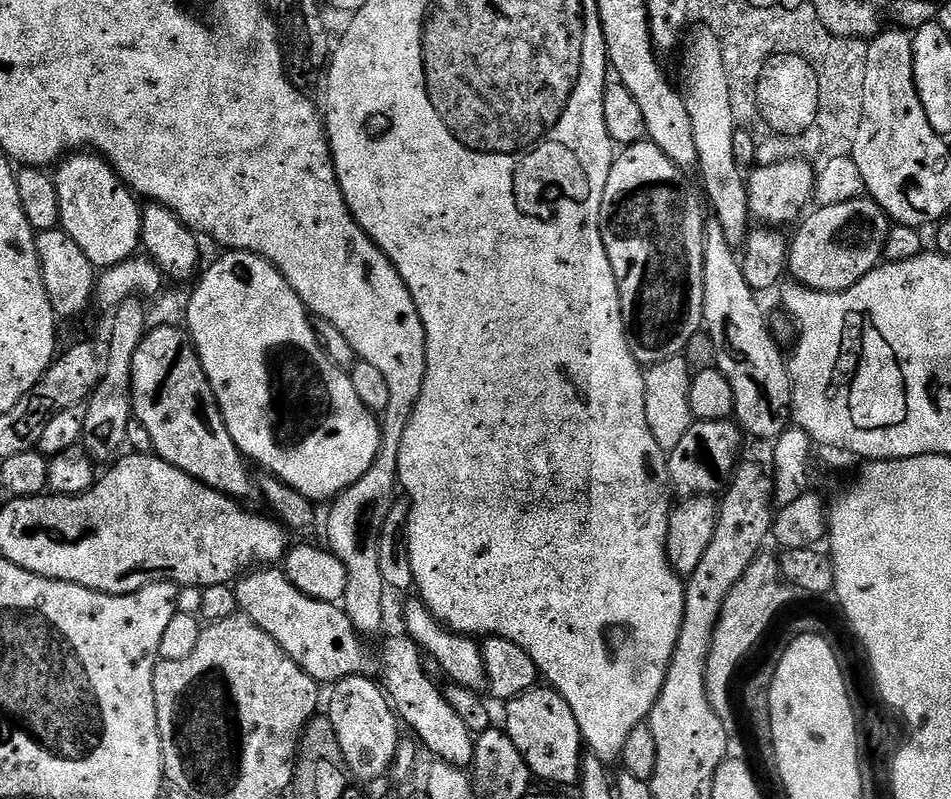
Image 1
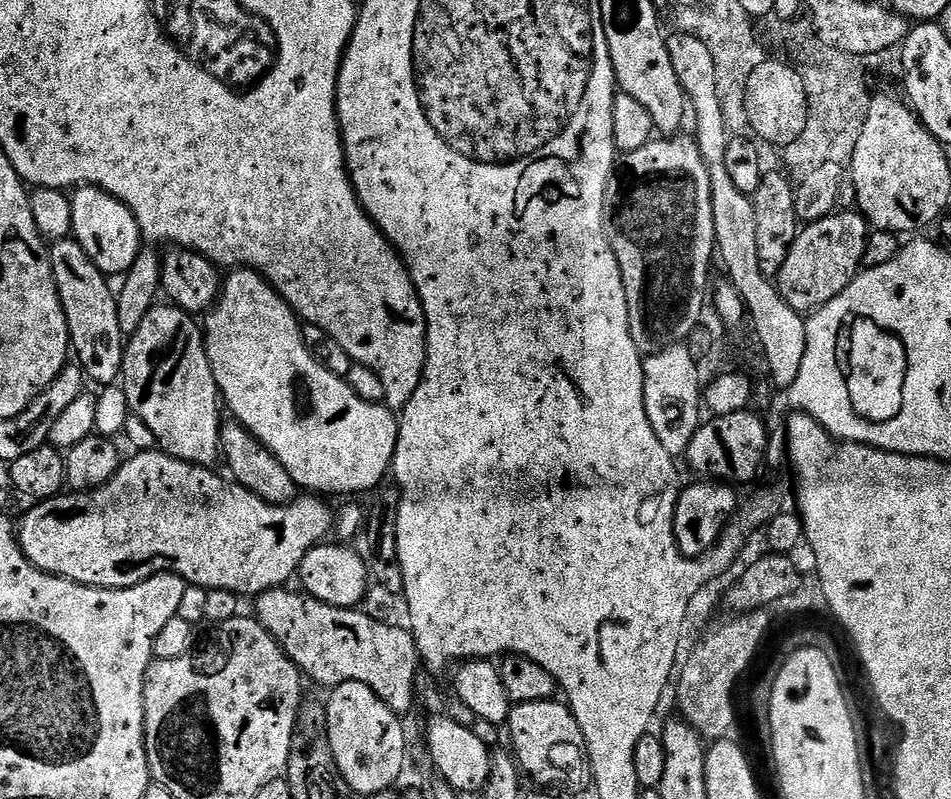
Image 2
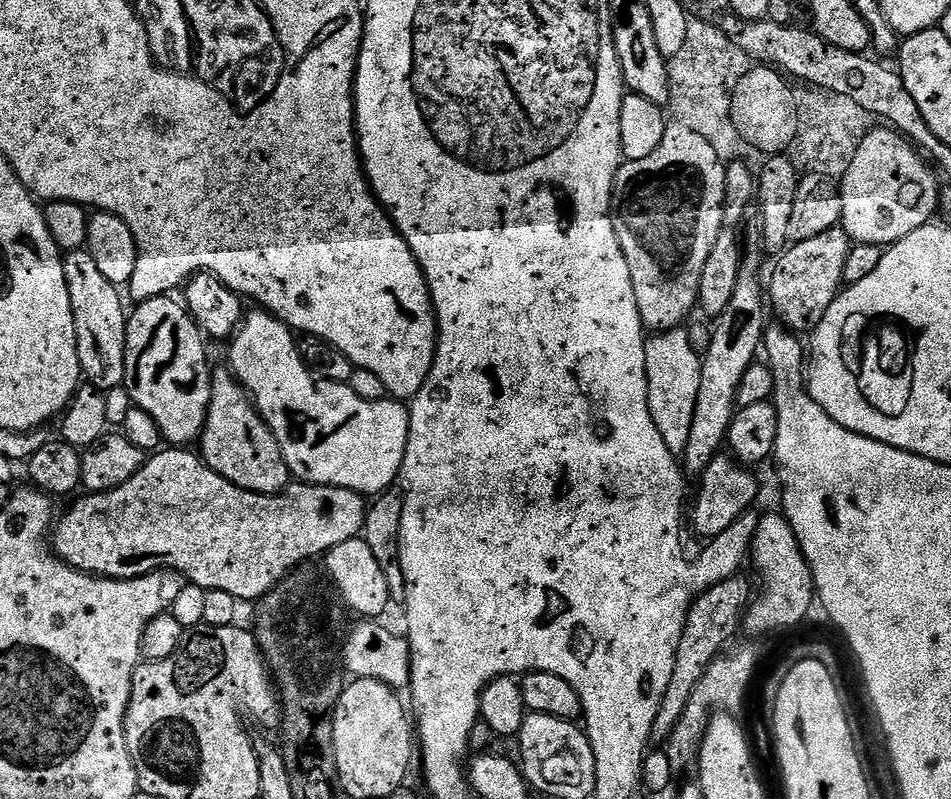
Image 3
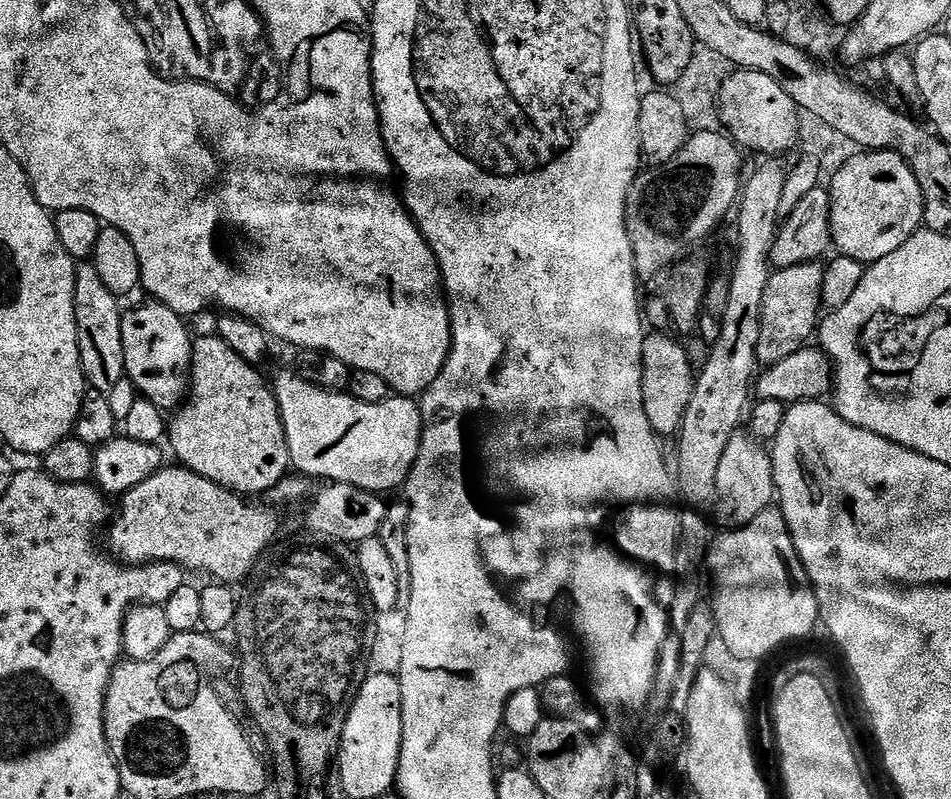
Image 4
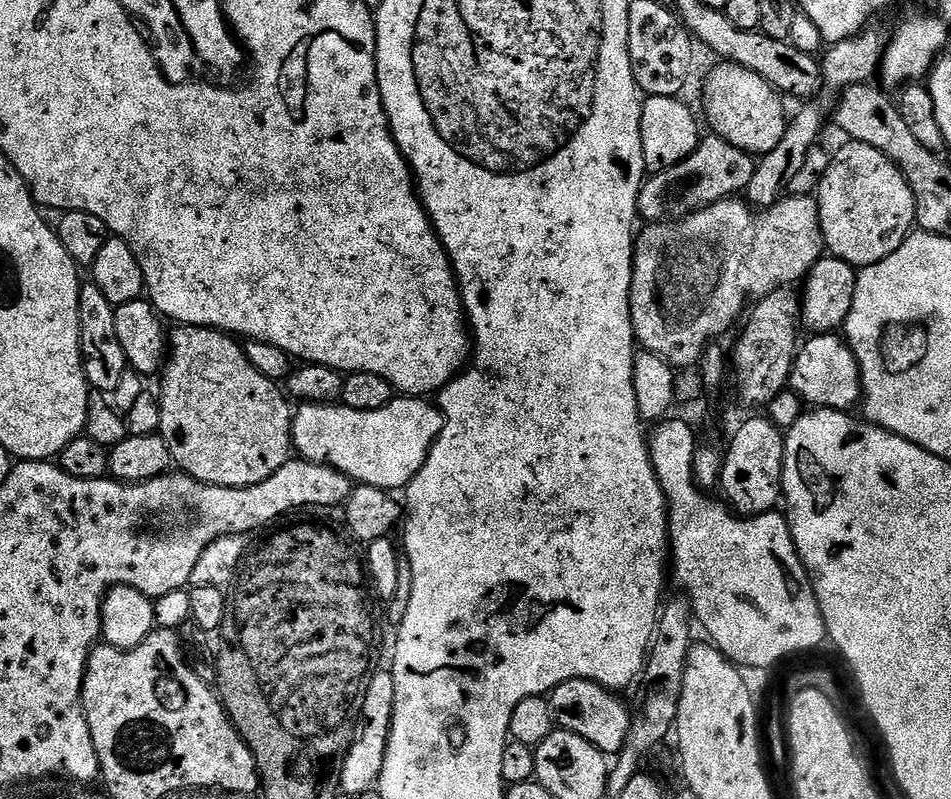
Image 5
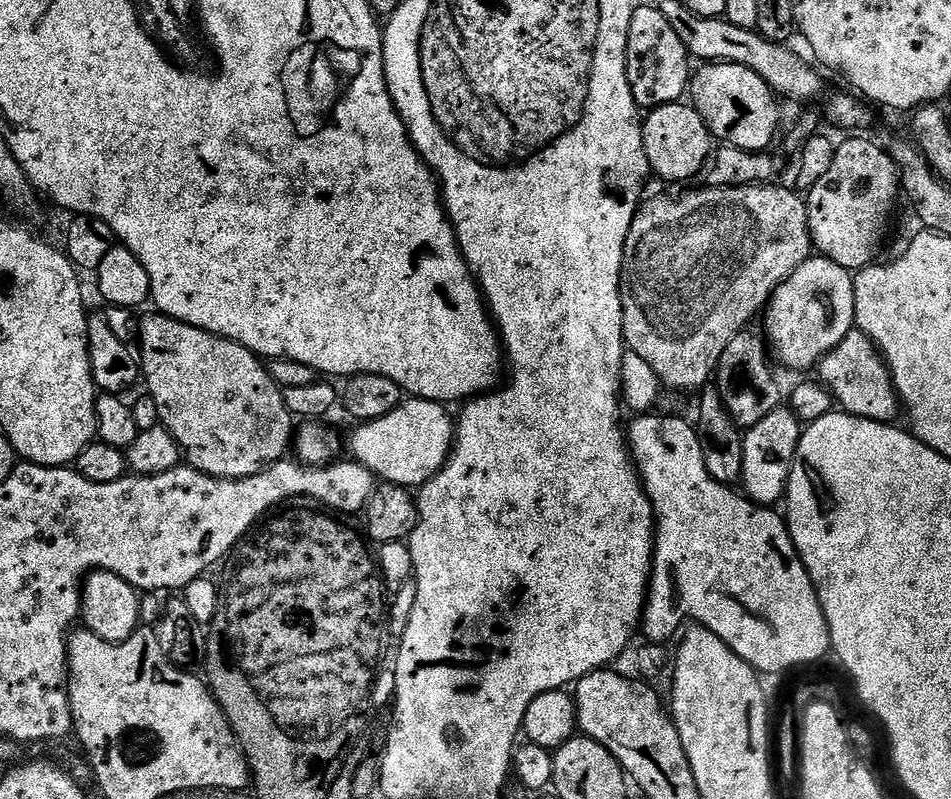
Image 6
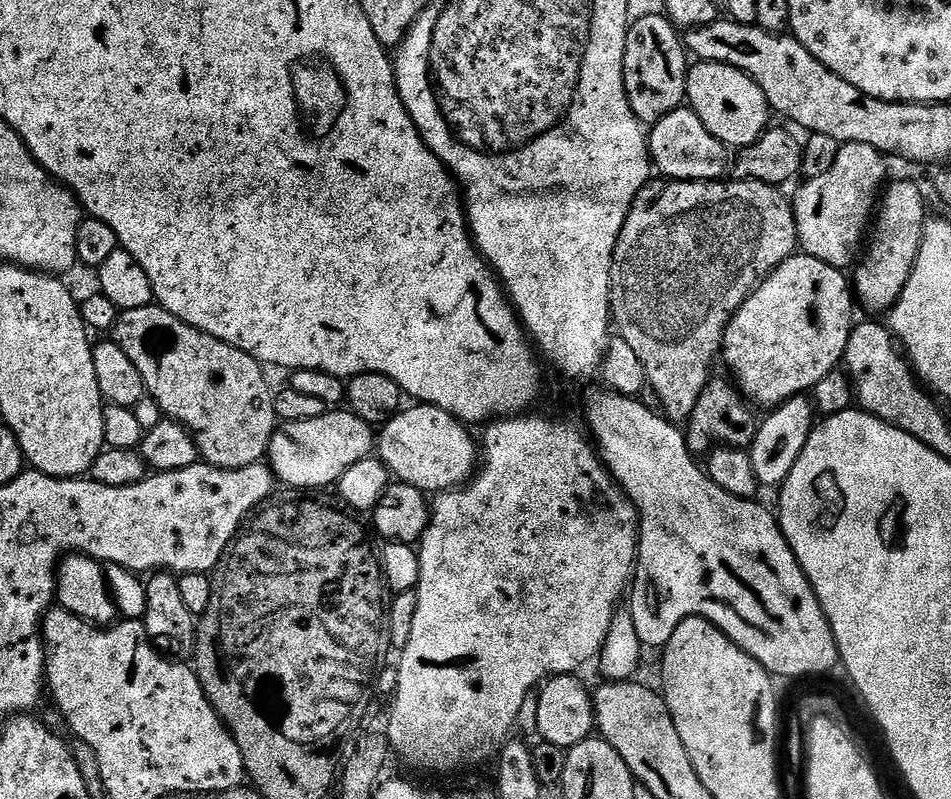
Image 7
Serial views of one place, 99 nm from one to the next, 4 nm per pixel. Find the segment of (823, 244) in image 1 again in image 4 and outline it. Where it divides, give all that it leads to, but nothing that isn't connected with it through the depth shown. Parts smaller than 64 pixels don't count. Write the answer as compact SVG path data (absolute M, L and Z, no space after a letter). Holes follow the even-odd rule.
M820 262L776 268L768 277L766 294L762 294L762 322L758 330L757 361L771 366L790 358L799 348L805 347L808 340L817 335L822 319L822 286L824 285L825 265Z

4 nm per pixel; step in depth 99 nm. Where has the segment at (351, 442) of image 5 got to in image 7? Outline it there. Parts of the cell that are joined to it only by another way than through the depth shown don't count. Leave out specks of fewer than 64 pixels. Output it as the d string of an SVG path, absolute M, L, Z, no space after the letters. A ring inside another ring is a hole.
M417 403L416 408L405 407L396 413L378 432L378 456L384 467L399 483L409 484L425 494L439 494L461 487L472 479L478 468L478 444L472 441L467 427L449 412L433 404Z

